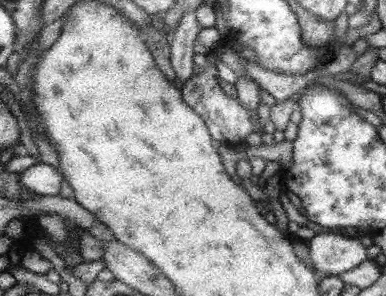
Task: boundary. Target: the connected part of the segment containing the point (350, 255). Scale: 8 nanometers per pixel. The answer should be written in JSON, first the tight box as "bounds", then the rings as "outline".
{"bounds":[305,234,367,276],"outline":[[[315,234],[305,245],[317,275],[335,276],[366,261],[367,241],[342,234]]]}

